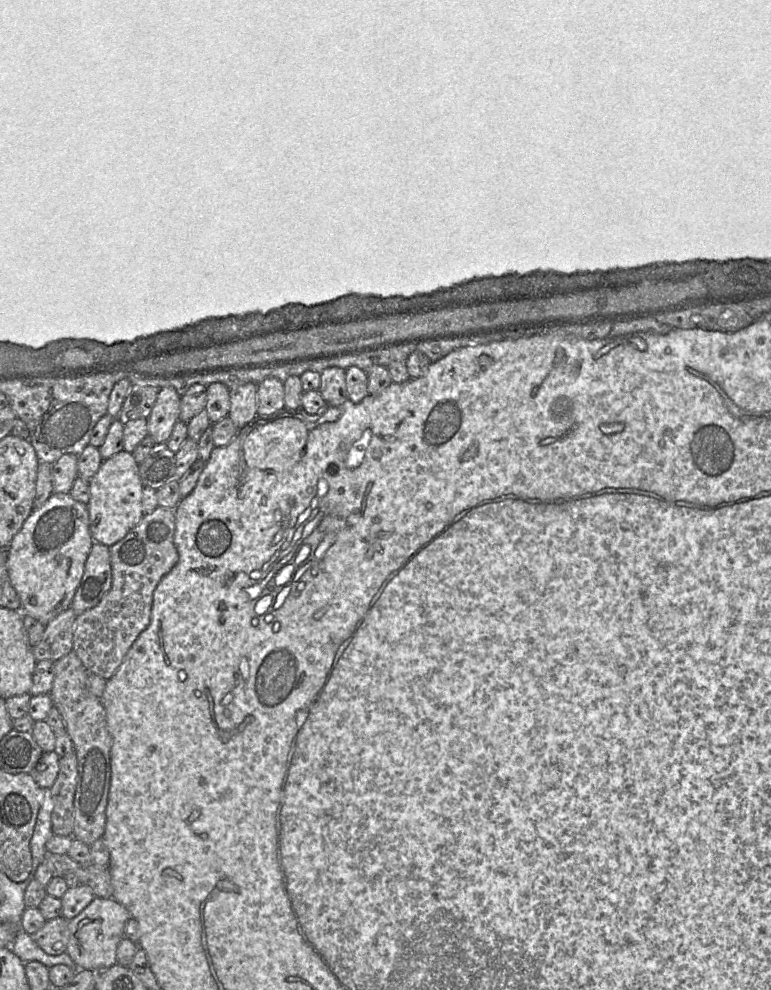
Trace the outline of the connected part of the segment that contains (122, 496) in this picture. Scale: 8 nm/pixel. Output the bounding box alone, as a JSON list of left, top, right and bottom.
[87,450,144,546]

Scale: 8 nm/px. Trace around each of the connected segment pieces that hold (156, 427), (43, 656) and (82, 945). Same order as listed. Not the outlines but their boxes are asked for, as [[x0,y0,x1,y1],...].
[[147,388,181,443],[32,607,77,661],[66,897,130,972]]

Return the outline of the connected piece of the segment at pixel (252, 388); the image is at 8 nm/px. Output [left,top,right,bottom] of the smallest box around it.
[228,383,258,430]

